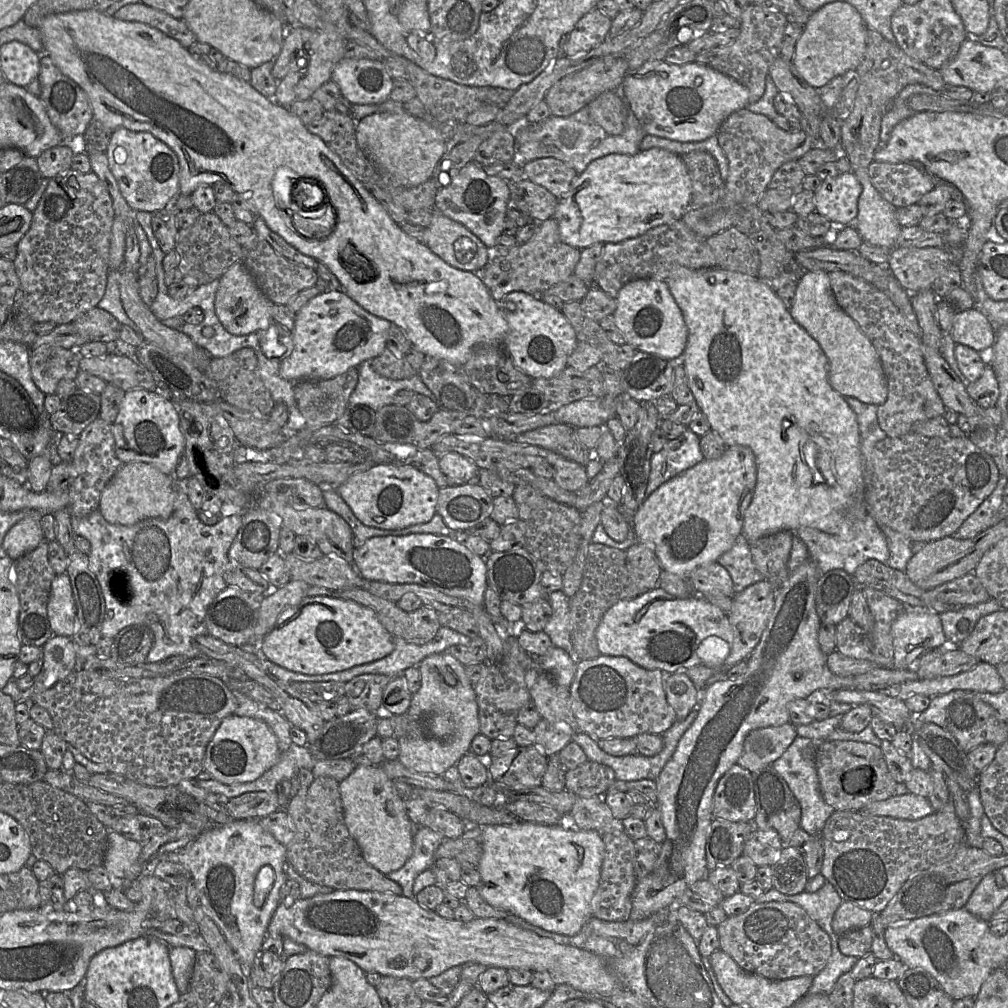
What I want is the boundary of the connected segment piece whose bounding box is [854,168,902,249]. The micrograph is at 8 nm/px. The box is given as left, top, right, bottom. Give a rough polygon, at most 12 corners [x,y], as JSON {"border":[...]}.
{"border":[[868,168],[855,228],[865,242],[893,249],[902,228],[896,207],[873,186]]}

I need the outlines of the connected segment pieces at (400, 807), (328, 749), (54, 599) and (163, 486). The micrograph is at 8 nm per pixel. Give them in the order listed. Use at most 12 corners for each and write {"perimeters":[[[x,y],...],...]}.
{"perimeters":[[[380,765],[339,784],[346,827],[384,875],[413,853],[404,800]],[[351,710],[308,744],[317,760],[352,758],[377,736],[378,715]],[[66,573],[52,581],[47,612],[55,635],[78,631]],[[144,462],[124,464],[99,503],[111,524],[167,519],[178,483]]]}

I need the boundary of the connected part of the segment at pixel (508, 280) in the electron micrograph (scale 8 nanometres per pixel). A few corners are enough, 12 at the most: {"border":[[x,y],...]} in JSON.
{"border":[[558,222],[484,267],[495,301],[538,295],[574,274],[581,250]]}

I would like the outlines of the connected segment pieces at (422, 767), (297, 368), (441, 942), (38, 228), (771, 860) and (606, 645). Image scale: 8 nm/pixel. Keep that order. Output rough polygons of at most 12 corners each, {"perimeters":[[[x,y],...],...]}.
{"perimeters":[[[431,654],[407,713],[448,720],[448,740],[399,738],[398,760],[443,776],[480,733],[465,666]],[[342,289],[295,316],[290,381],[334,378],[385,348],[391,322]],[[354,889],[280,903],[268,933],[365,973],[546,971],[623,988],[606,961],[504,919]],[[95,173],[50,179],[13,261],[34,322],[106,291],[114,218]],[[754,829],[743,855],[771,867],[784,845],[775,830]],[[659,586],[618,601],[596,629],[600,654],[668,673],[700,665],[728,615]]]}

